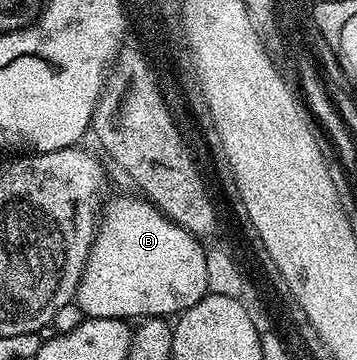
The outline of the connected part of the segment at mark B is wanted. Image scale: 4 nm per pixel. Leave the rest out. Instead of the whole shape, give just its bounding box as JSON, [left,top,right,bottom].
[74,194,209,320]

